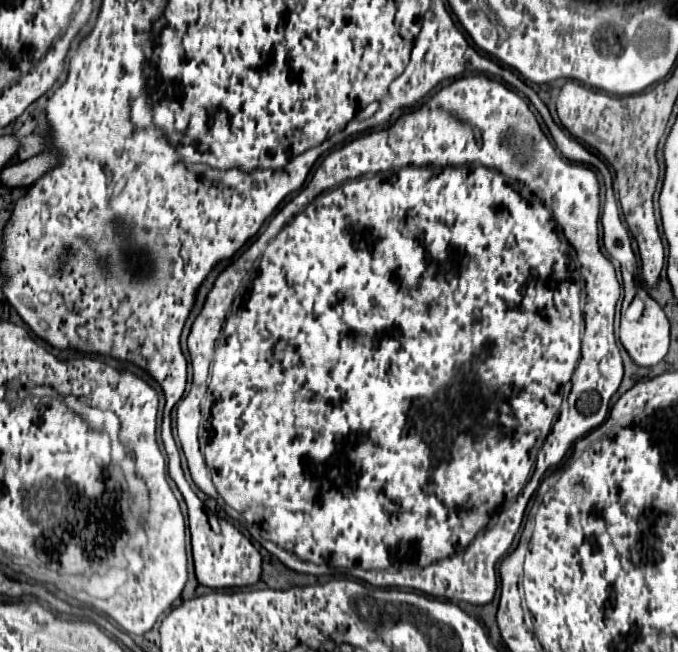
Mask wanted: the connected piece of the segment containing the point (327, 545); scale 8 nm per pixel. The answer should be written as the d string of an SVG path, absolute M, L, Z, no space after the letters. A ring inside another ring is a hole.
M470 74L454 80L452 84L448 84L440 92L436 92L430 100L426 100L420 108L402 114L388 128L374 130L374 132L370 132L370 134L366 134L362 138L356 138L356 140L344 144L340 150L334 150L332 154L328 154L322 160L322 164L314 172L310 184L296 198L292 198L282 210L276 212L276 216L270 220L270 224L264 230L264 234L260 234L254 240L254 244L248 248L250 250L250 262L246 262L244 266L246 266L246 270L250 268L250 282L248 282L248 272L246 272L246 278L242 278L241 273L234 274L236 270L238 272L244 272L242 270L244 266L238 266L236 260L232 260L232 264L226 268L226 270L230 270L230 273L224 274L224 272L220 272L220 276L216 278L212 290L206 296L204 308L200 310L198 318L192 324L192 332L188 336L188 354L190 354L190 362L192 362L192 368L194 368L194 378L192 378L192 388L190 388L188 396L184 400L180 400L180 404L178 404L176 420L178 420L178 438L180 438L180 444L182 444L182 450L184 450L184 456L186 456L186 462L188 462L188 468L190 468L190 474L192 474L194 484L204 494L208 494L210 498L218 500L224 506L224 510L228 512L228 516L232 516L236 522L240 522L250 532L250 536L256 542L260 542L284 566L288 566L288 568L292 568L296 572L316 574L316 576L320 576L320 574L322 576L332 576L338 568L348 568L350 576L354 576L358 580L364 580L364 582L368 582L372 586L384 586L384 588L386 586L398 586L398 588L404 586L404 588L420 590L420 592L424 592L428 596L434 596L434 598L462 600L462 602L470 602L470 604L478 604L478 606L488 604L494 598L496 586L498 586L496 584L498 582L496 580L496 566L502 560L502 556L506 556L506 552L510 550L510 546L514 542L514 536L520 530L520 524L522 524L522 518L524 518L524 510L528 506L528 500L536 492L536 488L538 488L544 472L550 466L556 466L564 458L564 454L568 452L568 448L570 448L570 444L574 440L582 438L584 434L588 434L592 428L600 426L606 420L606 416L608 416L608 402L614 396L614 392L618 390L618 386L622 382L622 376L624 376L622 356L620 356L620 350L616 346L614 331L615 306L618 298L620 298L620 294L622 294L622 288L620 288L620 284L616 280L616 272L614 272L612 262L600 252L600 244L598 244L598 216L600 216L600 186L598 186L596 174L588 166L582 166L582 164L572 162L565 157L562 158L561 153L555 146L552 146L550 140L546 138L546 134L542 132L542 128L540 128L536 116L532 114L532 110L528 108L528 104L518 94L514 94L512 90L508 90L502 82L498 82L498 80L492 78L490 80L484 74ZM520 134L534 138L532 150L528 150L528 156L524 156L524 158L518 156L522 152L516 148L516 144L512 146L512 142L510 142L516 136L520 138ZM572 262L580 262L580 268L582 270L588 268L588 280L584 278L583 292L578 287L578 283L572 281L571 277L566 277L568 276L568 272L570 272L570 268L572 268Z

